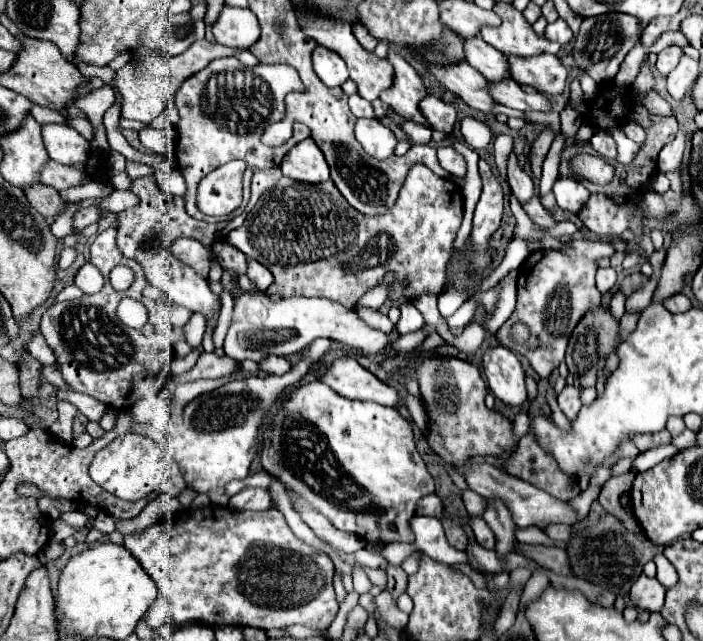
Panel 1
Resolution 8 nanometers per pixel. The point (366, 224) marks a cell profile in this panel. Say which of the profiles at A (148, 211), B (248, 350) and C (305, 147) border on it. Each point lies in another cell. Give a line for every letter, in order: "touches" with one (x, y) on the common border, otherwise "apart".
A: touches (231, 230)
B: touches (321, 297)
C: touches (303, 180)

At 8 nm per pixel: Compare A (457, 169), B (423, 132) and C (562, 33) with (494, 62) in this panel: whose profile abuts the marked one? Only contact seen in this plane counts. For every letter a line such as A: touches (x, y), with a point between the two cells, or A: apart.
A: apart
B: apart
C: apart

